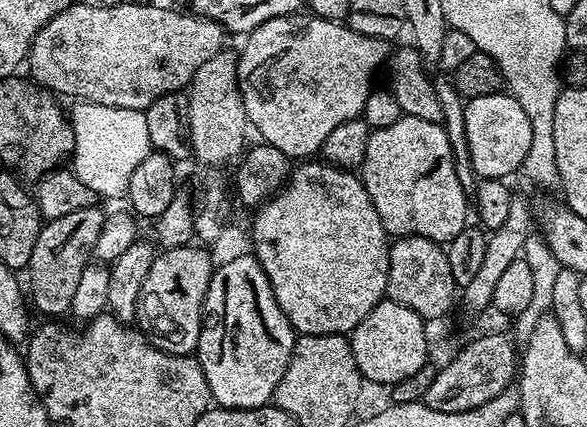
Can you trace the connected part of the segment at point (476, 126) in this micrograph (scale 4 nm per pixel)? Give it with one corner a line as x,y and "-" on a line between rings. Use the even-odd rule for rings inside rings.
500,90
468,100
462,106
463,136
467,139
467,156
476,177
503,180
510,172
518,173
525,162
525,154
529,154
529,141
533,139
533,129
529,127
525,110
521,110
521,102

